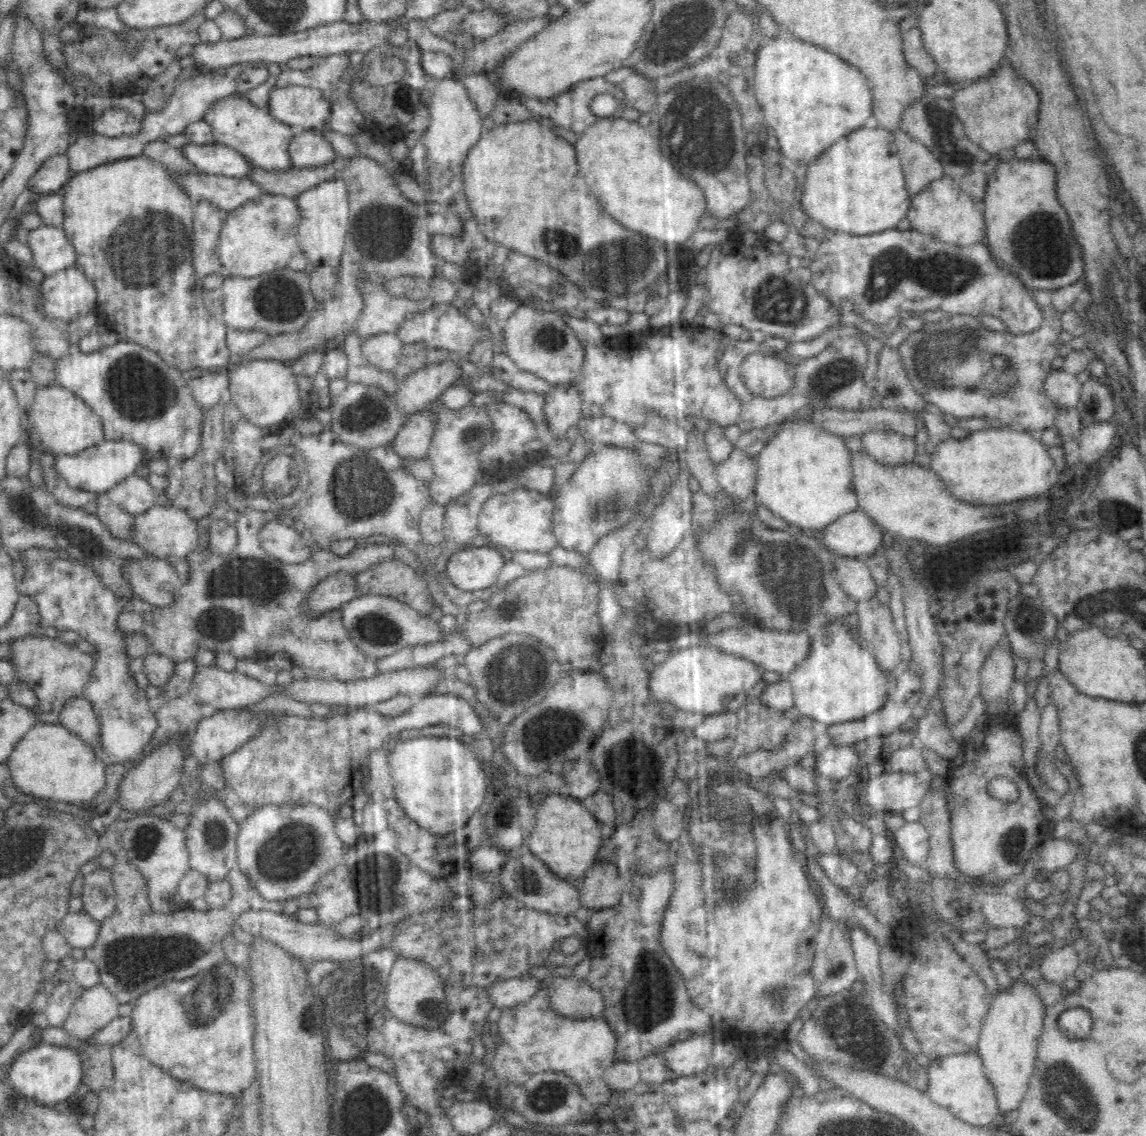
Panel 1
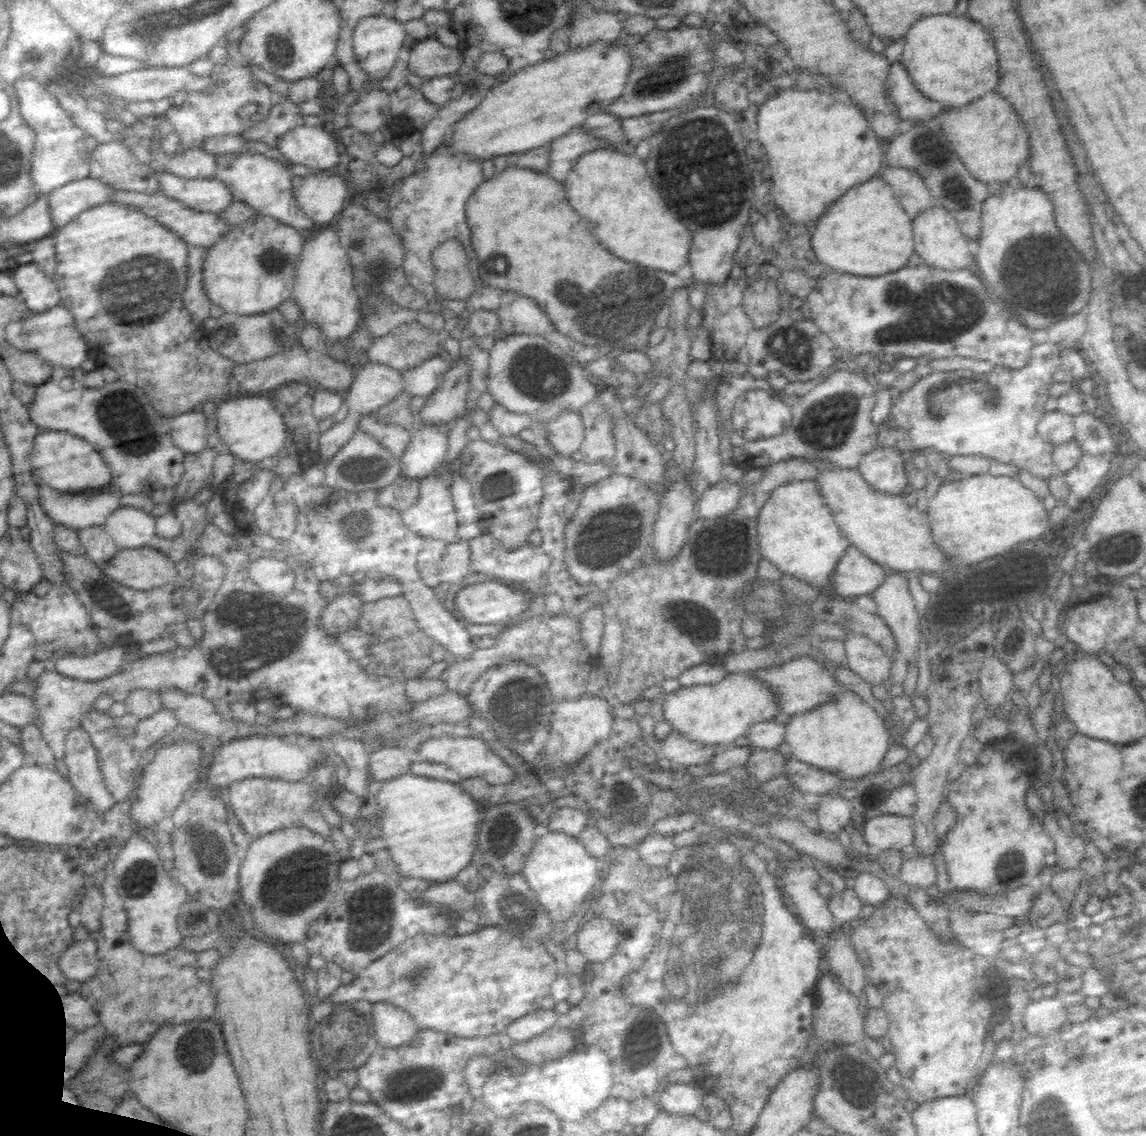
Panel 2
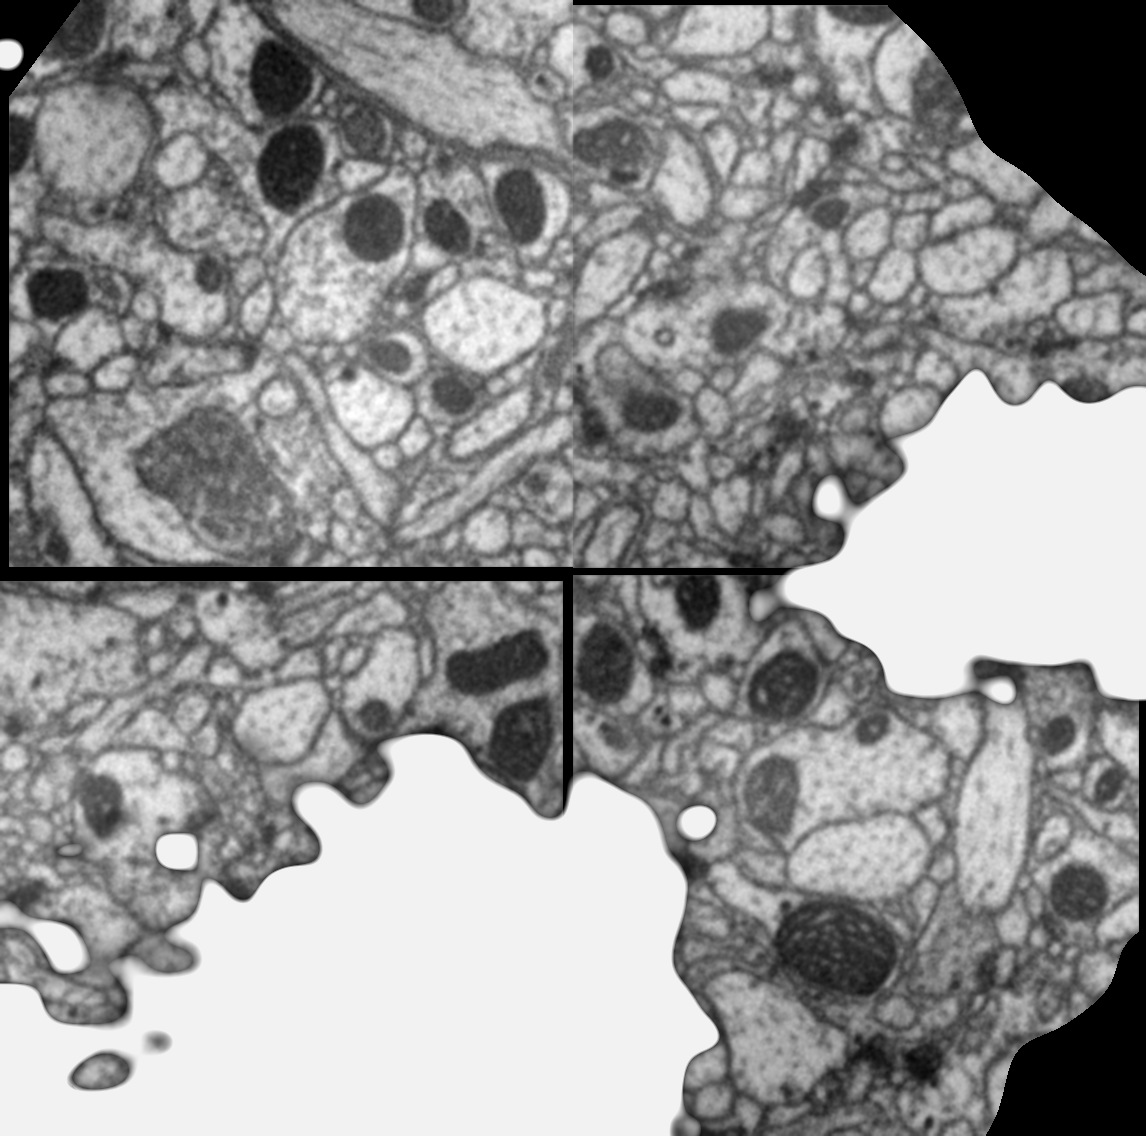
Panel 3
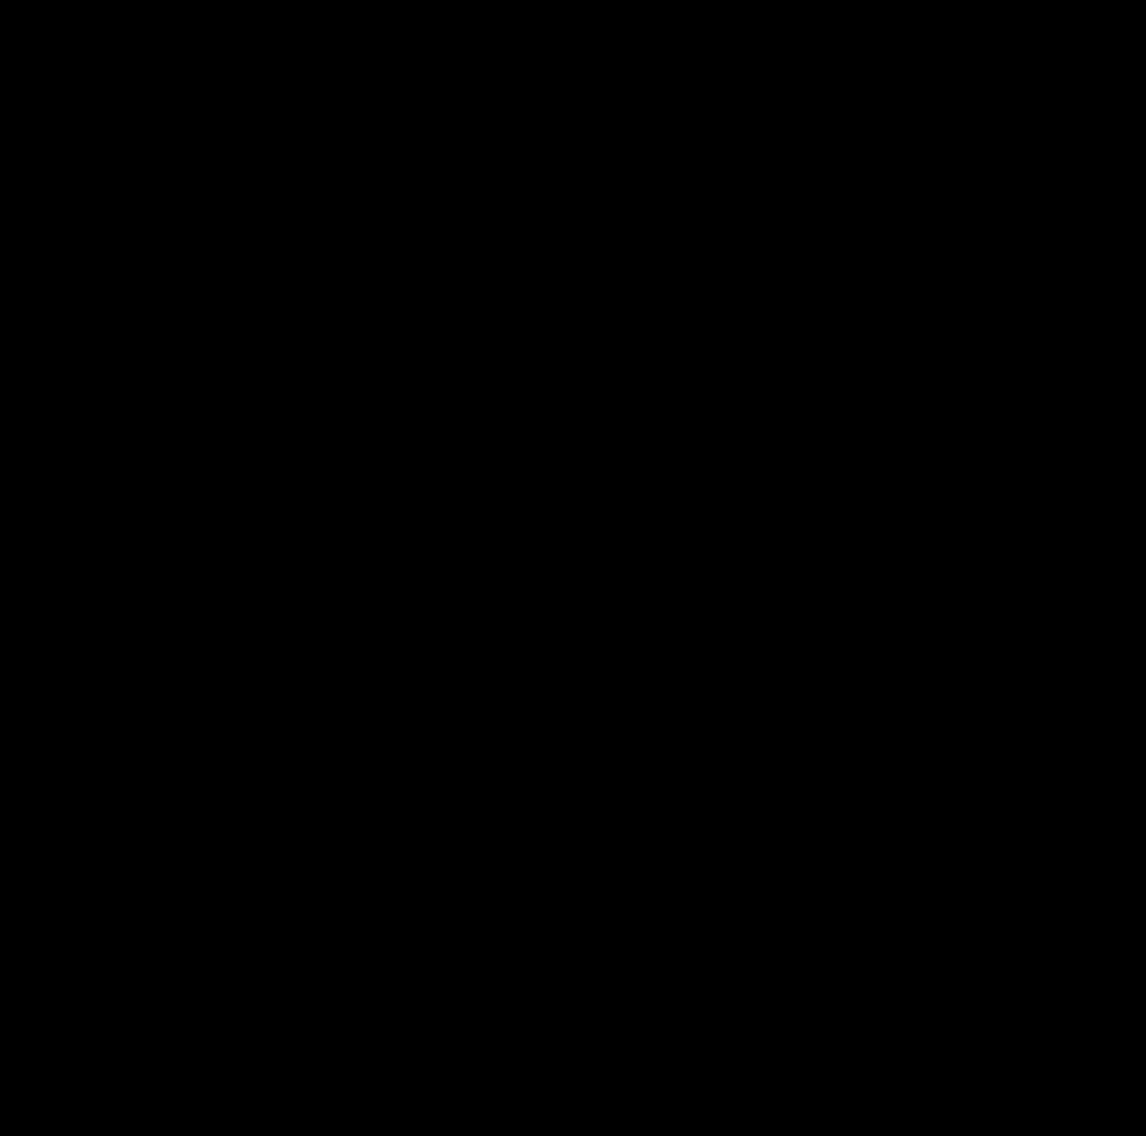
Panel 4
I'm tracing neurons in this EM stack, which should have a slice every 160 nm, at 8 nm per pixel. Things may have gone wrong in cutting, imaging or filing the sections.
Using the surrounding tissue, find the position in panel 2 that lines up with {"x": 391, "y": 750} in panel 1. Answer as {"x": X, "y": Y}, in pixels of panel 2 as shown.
{"x": 384, "y": 789}

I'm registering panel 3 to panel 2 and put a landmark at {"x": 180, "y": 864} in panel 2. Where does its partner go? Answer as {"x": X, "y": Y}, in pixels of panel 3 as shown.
{"x": 594, "y": 110}

